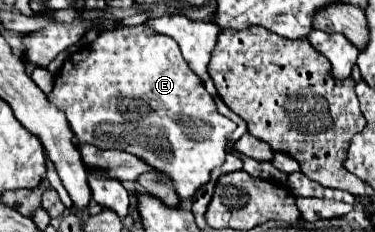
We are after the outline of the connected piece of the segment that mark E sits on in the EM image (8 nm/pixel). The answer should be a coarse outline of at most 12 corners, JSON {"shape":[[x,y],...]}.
{"shape":[[146,25],[72,53],[46,97],[80,143],[192,199],[232,119]]}

